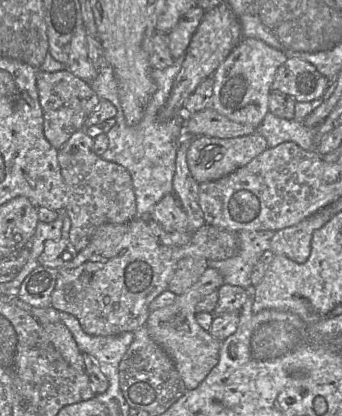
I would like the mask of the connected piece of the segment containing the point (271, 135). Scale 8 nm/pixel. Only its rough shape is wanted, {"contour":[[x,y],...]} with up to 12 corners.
{"contour":[[270,111],[257,132],[268,148],[293,142],[317,149],[317,127]]}

